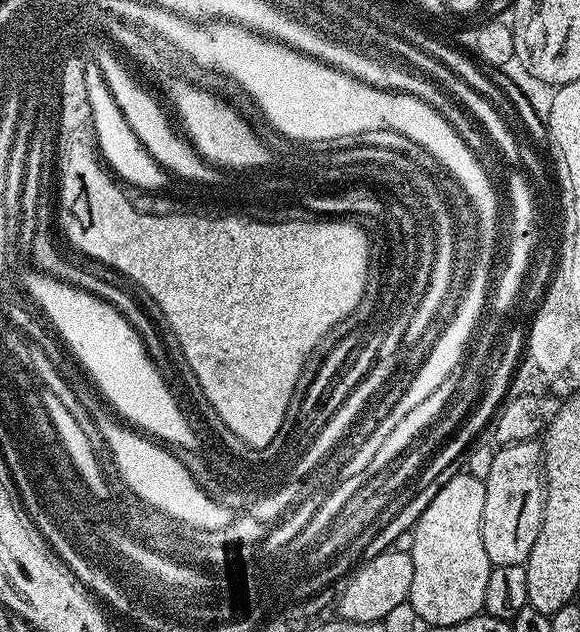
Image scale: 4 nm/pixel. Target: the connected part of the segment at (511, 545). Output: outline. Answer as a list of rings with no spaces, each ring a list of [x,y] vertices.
[[[527,439],[521,443],[509,443],[501,446],[494,457],[494,465],[490,465],[490,473],[483,481],[486,489],[486,505],[482,509],[482,545],[486,545],[486,557],[491,561],[493,568],[527,564],[530,557],[530,549],[534,549],[534,540],[538,538],[538,529],[542,525],[542,509],[544,508],[544,468],[542,466],[541,444]]]

